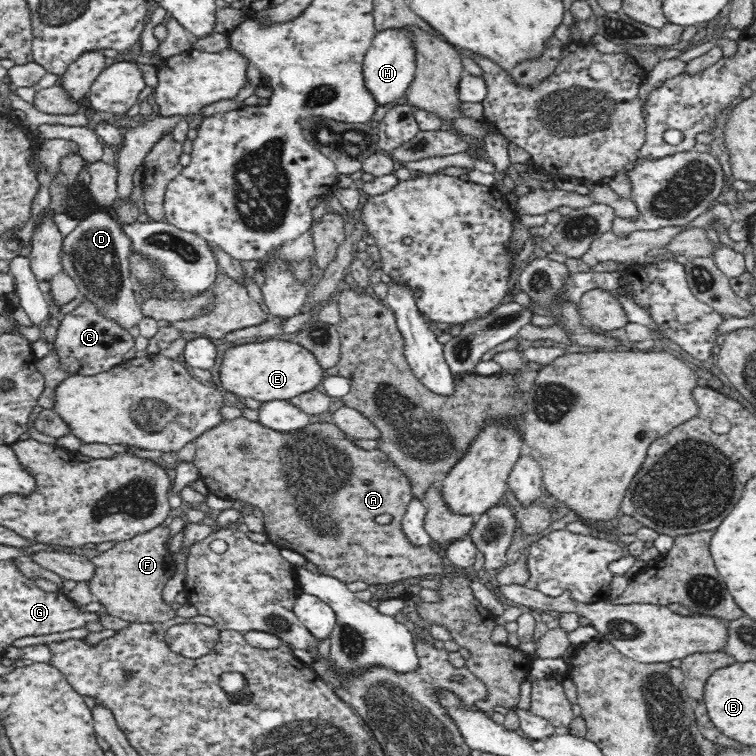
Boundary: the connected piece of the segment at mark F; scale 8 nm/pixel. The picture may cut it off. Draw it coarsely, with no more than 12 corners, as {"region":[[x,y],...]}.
{"region":[[168,527],[91,556],[90,591],[112,617],[164,624],[175,572]]}

